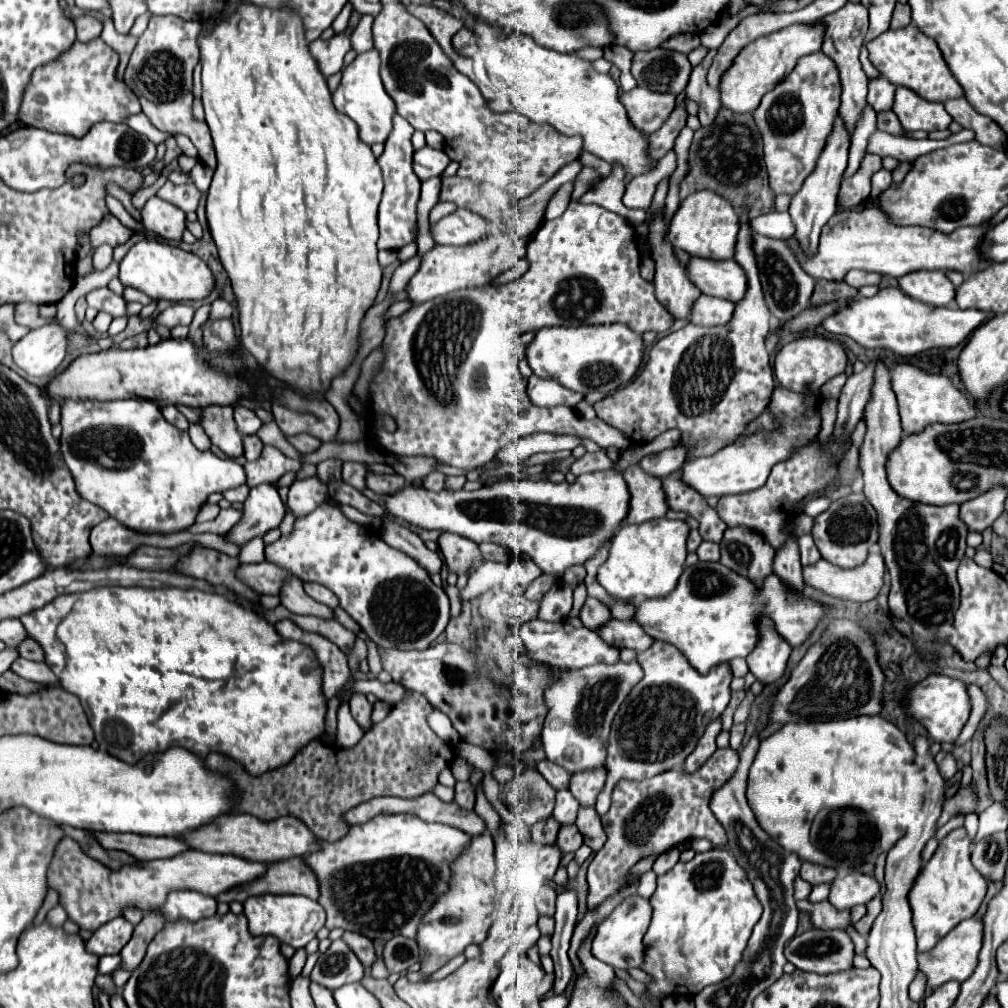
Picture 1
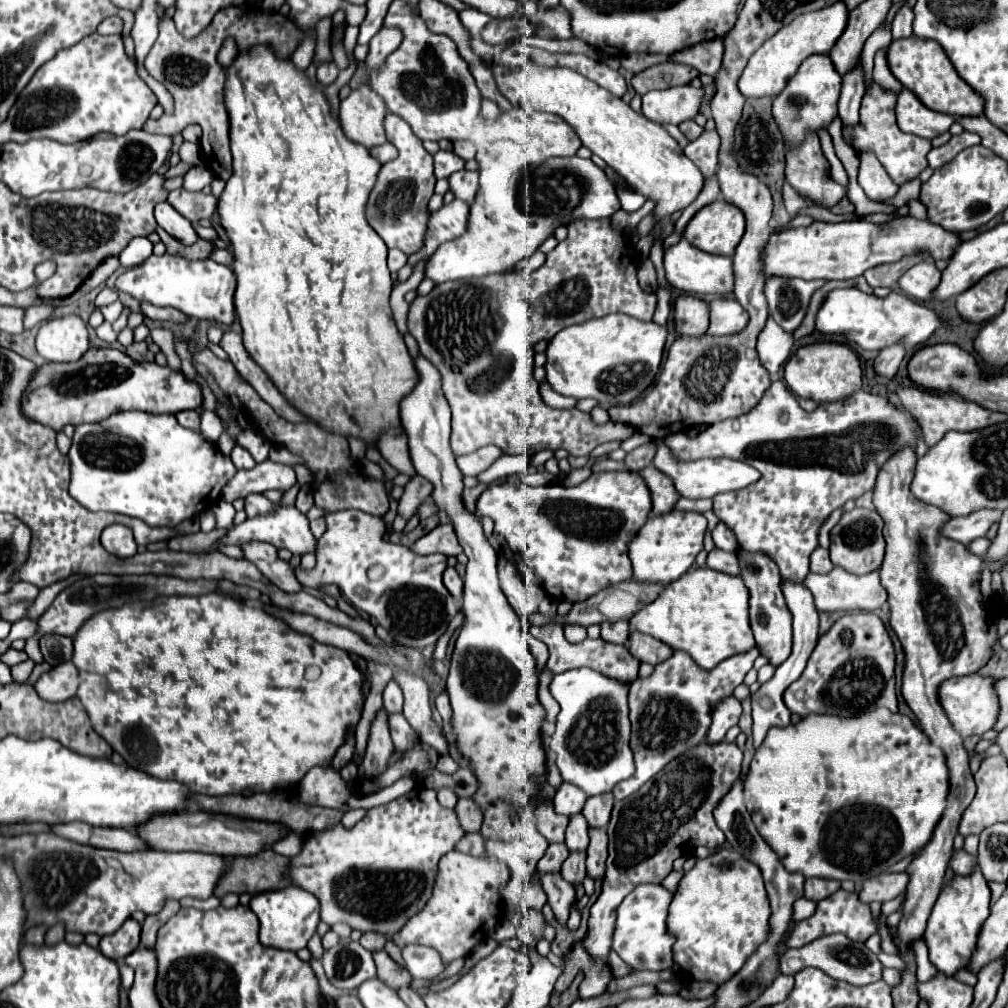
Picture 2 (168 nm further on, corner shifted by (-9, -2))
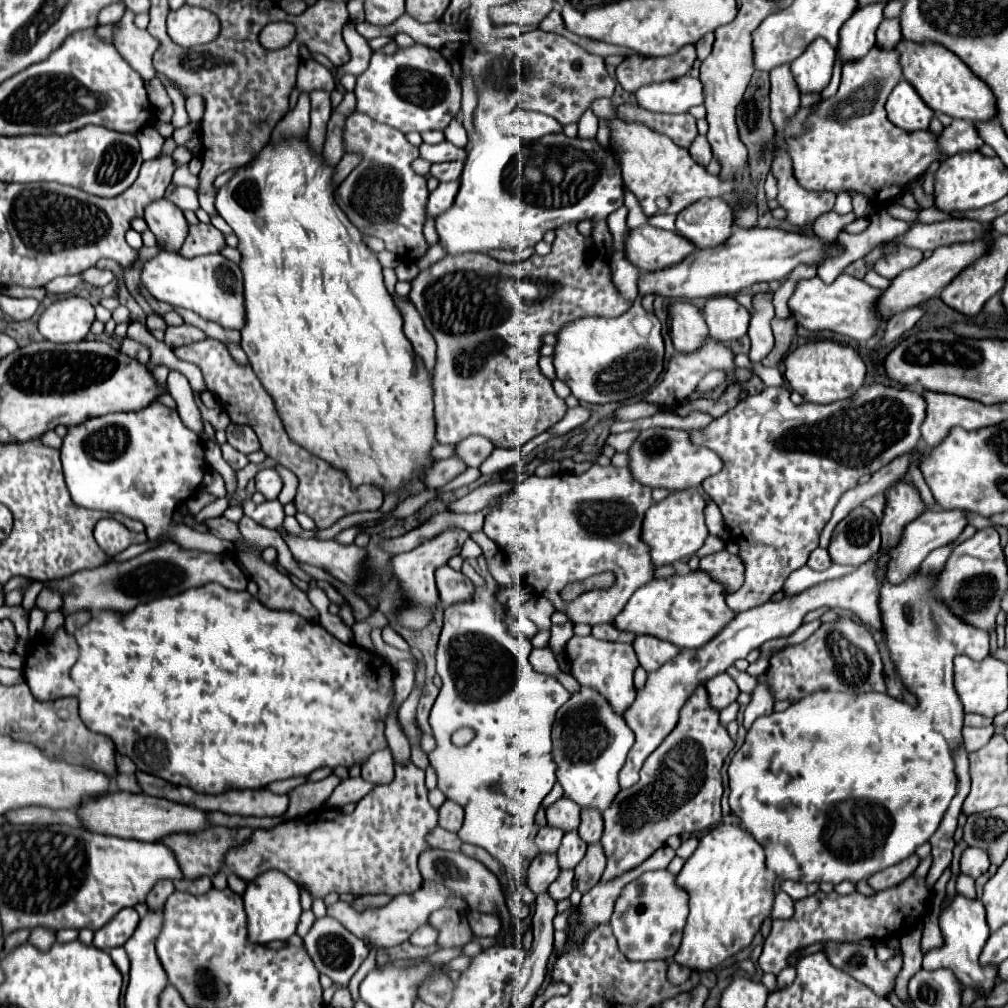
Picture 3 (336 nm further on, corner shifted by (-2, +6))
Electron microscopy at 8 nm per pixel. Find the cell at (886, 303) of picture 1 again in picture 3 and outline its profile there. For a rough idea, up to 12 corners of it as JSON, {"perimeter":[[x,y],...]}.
{"perimeter":[[839,274],[801,280],[789,308],[807,330],[873,338],[881,290]]}

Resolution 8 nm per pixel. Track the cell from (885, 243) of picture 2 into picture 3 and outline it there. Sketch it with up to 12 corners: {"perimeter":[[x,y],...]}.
{"perimeter":[[739,228],[639,276],[641,294],[711,298],[839,256],[839,240]]}

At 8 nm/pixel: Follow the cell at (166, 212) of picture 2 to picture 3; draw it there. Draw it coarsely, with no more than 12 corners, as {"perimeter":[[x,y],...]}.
{"perimeter":[[167,198],[145,208],[145,222],[165,250],[187,238],[183,212]]}

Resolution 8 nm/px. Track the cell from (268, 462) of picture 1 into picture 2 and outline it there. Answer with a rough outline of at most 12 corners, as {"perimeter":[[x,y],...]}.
{"perimeter":[[272,460],[238,470],[222,490],[232,502],[254,492],[290,490],[296,474]]}

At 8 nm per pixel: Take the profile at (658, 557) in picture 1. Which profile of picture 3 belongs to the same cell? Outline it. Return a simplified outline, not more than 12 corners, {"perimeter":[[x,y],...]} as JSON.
{"perimeter":[[697,490],[653,504],[641,528],[653,566],[695,554],[709,536]]}

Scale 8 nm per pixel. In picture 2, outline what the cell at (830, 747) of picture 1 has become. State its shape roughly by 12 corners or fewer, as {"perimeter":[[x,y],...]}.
{"perimeter":[[908,716],[770,728],[744,778],[792,874],[930,842],[946,756]]}

